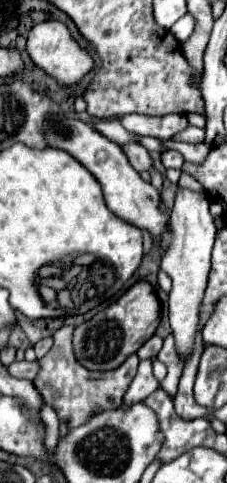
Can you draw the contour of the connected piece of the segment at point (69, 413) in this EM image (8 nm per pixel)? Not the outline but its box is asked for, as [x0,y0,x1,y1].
[35,325,139,429]

